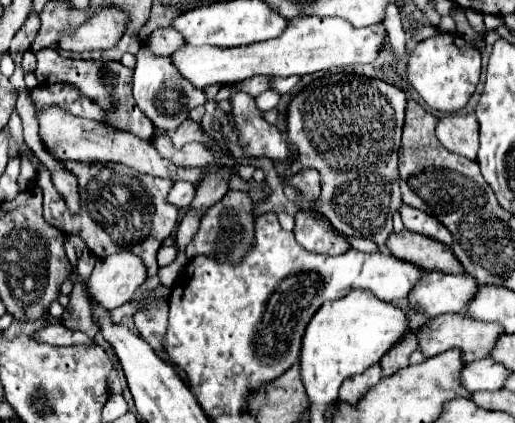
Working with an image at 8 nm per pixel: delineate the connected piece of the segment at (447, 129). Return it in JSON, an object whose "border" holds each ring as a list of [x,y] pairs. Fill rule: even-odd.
{"border":[[[447,115],[437,125],[437,139],[441,145],[471,161],[479,149],[479,125],[475,115]]]}

